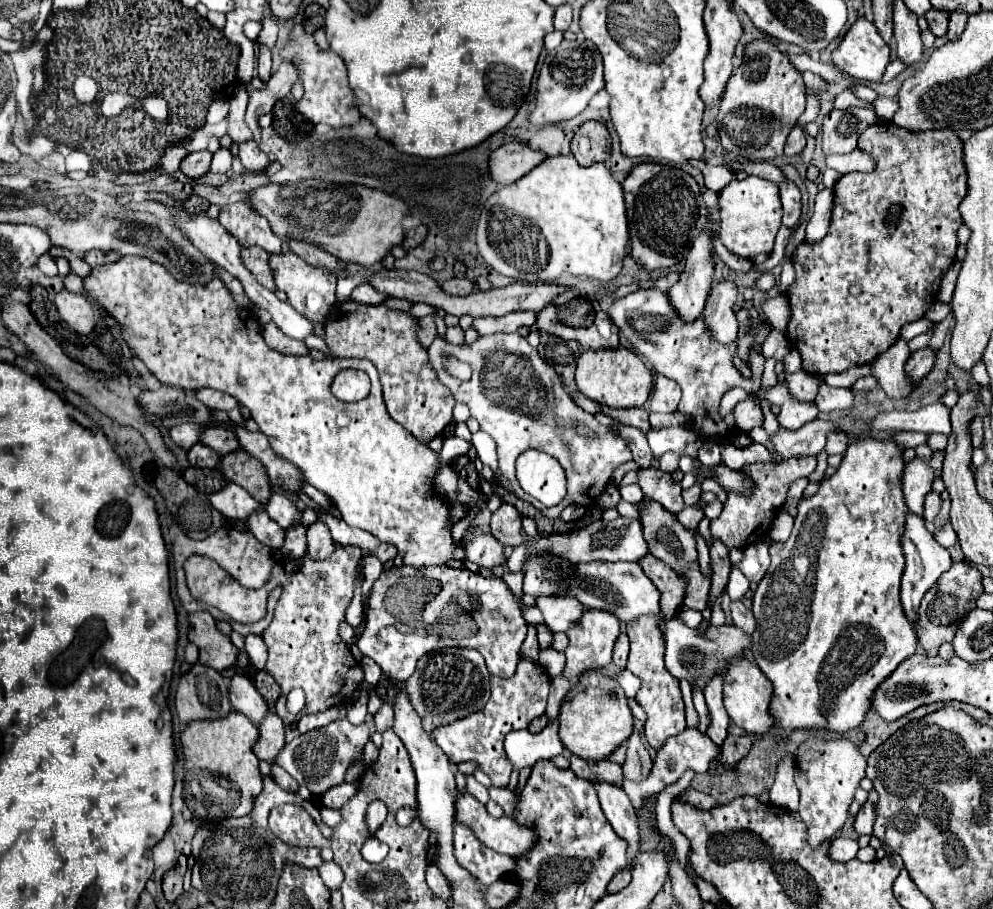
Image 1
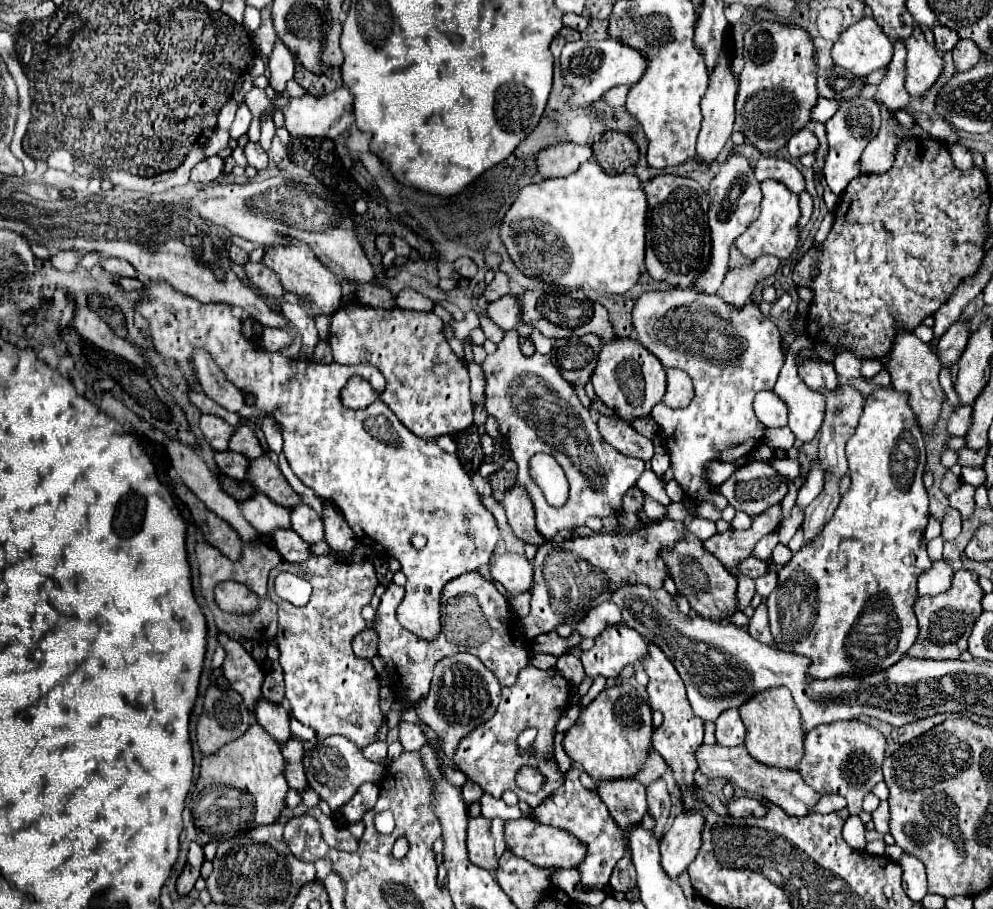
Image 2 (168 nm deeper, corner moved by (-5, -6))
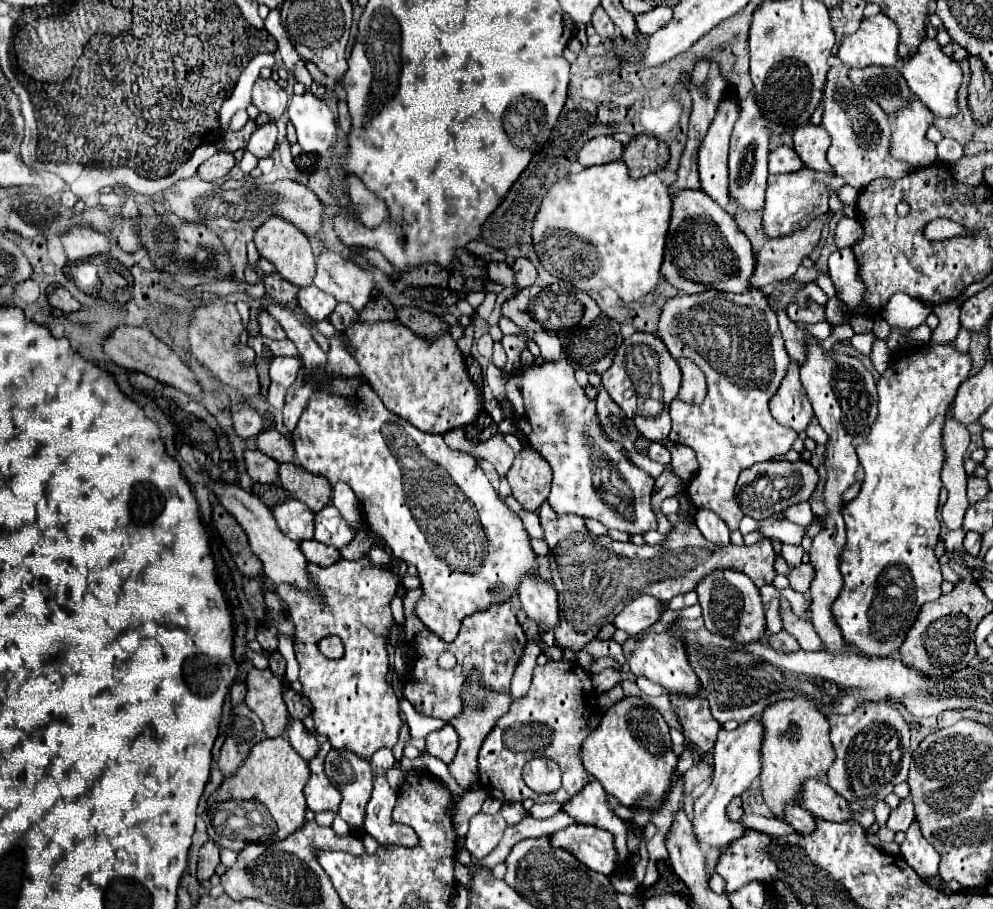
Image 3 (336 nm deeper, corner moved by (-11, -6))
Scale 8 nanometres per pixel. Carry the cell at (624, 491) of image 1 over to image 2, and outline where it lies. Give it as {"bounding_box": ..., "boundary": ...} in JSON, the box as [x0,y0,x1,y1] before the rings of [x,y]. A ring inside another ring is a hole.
{"bounding_box":[645,496,667,520],"boundary":[[[645,496],[645,514],[647,514],[649,518],[661,520],[661,518],[665,518],[665,514],[667,514],[667,506],[659,504],[659,502],[653,500],[651,496]]]}

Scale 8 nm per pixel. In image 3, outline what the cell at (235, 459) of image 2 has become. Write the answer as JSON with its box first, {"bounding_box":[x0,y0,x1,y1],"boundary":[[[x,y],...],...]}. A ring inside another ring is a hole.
{"bounding_box":[243,450,277,484],"boundary":[[[247,450],[243,454],[245,466],[247,466],[247,474],[261,484],[271,484],[277,482],[277,462],[273,462],[271,458],[267,458],[265,454],[261,454],[259,450]]]}

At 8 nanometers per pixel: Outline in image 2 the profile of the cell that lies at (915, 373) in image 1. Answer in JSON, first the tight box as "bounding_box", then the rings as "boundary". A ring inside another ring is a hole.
{"bounding_box":[937,320,969,364],"boundary":[[[957,320],[955,324],[951,324],[951,328],[941,336],[939,346],[937,346],[937,356],[943,364],[953,364],[955,360],[959,360],[959,356],[963,354],[967,340],[969,340],[969,320]]]}

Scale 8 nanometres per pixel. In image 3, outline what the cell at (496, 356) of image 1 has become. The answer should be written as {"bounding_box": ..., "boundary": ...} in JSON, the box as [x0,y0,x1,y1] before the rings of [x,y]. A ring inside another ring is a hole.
{"bounding_box":[505,358,657,534],"boundary":[[[561,358],[539,366],[521,366],[505,384],[507,402],[513,406],[517,428],[553,470],[549,506],[557,516],[575,514],[595,518],[607,528],[629,534],[657,528],[649,504],[655,480],[605,436],[595,402],[589,400],[585,390],[575,382],[573,372],[573,366]]]}

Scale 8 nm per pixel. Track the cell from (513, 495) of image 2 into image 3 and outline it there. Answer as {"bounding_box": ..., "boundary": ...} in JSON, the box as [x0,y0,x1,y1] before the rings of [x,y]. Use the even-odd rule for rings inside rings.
{"bounding_box":[507,446,551,512],"boundary":[[[529,446],[513,460],[513,466],[507,472],[507,480],[513,492],[513,498],[527,510],[537,512],[547,500],[551,486],[551,470],[543,458]]]}

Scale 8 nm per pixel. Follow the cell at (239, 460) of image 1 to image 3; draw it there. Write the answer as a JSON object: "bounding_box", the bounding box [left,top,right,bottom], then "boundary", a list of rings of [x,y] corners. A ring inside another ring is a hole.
{"bounding_box":[279,464,331,512],"boundary":[[[279,464],[279,482],[289,496],[307,504],[313,512],[321,510],[329,502],[331,484],[295,464]]]}

